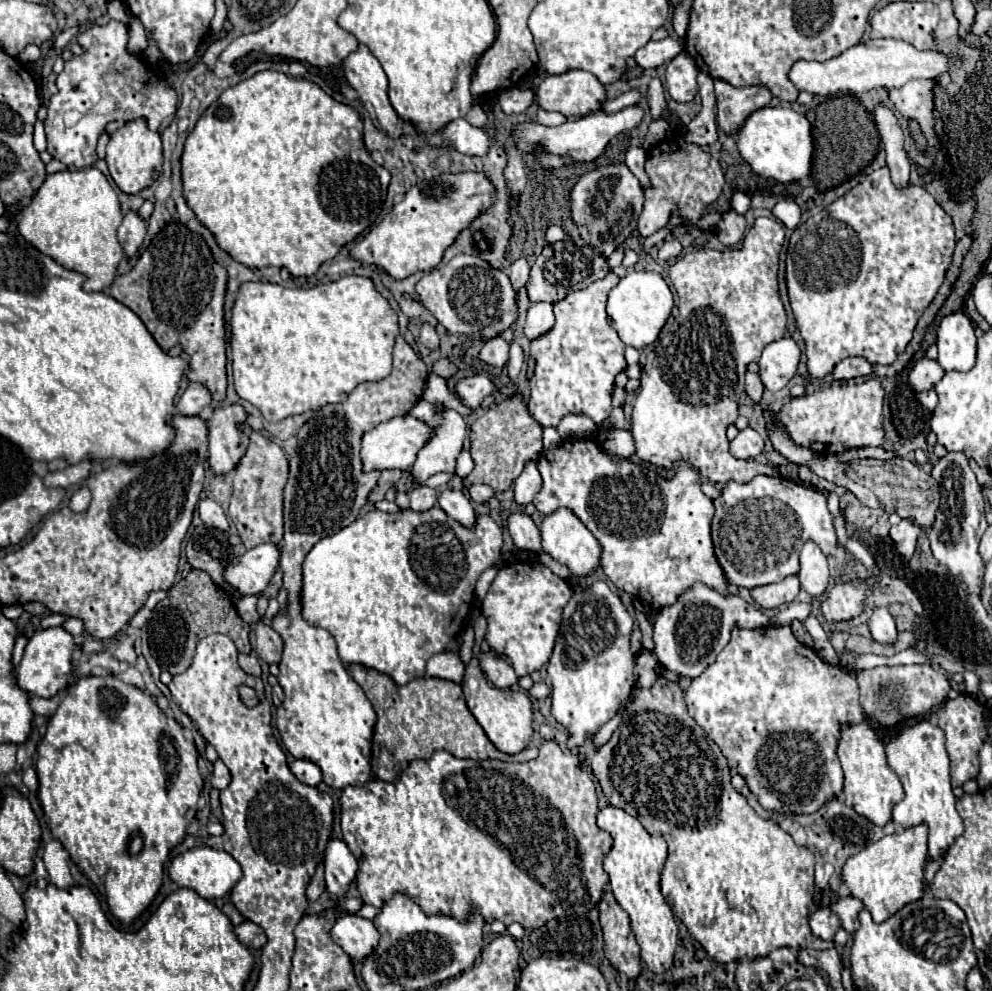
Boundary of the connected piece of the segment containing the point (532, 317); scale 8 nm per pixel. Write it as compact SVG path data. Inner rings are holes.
M536 302L528 308L528 318L526 318L526 326L524 330L532 330L532 340L542 336L544 332L548 332L554 326L554 312L552 312L552 304L550 302Z

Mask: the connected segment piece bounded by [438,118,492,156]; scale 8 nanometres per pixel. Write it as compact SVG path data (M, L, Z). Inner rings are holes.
M464 118L450 122L438 134L444 136L444 138L448 138L452 148L460 150L462 154L470 154L470 156L482 156L482 154L486 154L488 146L492 144L492 138L484 130L470 126Z

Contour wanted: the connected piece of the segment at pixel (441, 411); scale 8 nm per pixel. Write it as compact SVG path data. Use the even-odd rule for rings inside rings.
M424 398L410 410L410 414L432 428L432 434L430 434L428 442L424 444L424 448L420 450L420 454L418 454L418 458L416 458L414 466L412 466L414 486L418 482L428 480L430 476L434 476L438 472L454 474L456 472L456 460L458 460L460 452L462 452L462 444L464 444L464 438L466 438L466 422L464 422L464 418L456 410L452 410L452 408L438 408L436 404L426 402Z

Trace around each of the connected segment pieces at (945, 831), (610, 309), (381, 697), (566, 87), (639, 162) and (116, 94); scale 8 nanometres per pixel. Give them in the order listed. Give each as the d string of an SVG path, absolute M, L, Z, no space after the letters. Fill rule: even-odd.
M928 720L906 726L886 746L886 756L890 768L898 774L904 786L904 800L894 806L894 822L902 828L912 828L926 824L930 830L928 860L936 860L948 852L952 842L964 832L962 820L956 812L956 798L950 786L950 758L944 746L944 734L938 726L932 726Z
M634 270L634 272L628 272L618 282L618 286L610 290L608 302L606 302L606 314L608 314L610 326L618 332L618 336L626 346L644 348L658 338L662 326L666 324L672 312L672 306L674 306L672 292L660 274Z
M352 664L348 666L350 676L356 680L356 684L364 690L366 698L372 702L376 714L378 714L378 722L374 728L374 742L372 742L372 768L374 774L380 780L386 782L396 782L398 776L408 768L408 764L416 758L428 760L436 750L446 750L452 752L456 758L472 758L472 760L486 760L486 758L496 758L496 760L504 760L504 762L530 762L538 756L538 748L526 748L518 754L500 754L500 750L496 750L496 746L492 746L492 742L488 742L488 736L484 734L482 726L476 722L476 718L472 716L472 712L468 710L466 702L464 702L464 694L462 694L462 686L450 680L440 680L440 678L420 678L420 680L412 680L406 686L398 686L392 682L390 676L370 670L366 666L360 664Z
M570 70L558 76L544 76L536 90L536 104L572 116L596 112L606 102L606 86L586 70Z
M630 148L626 152L626 166L630 168L630 172L640 180L640 184L644 188L650 186L650 178L644 172L644 162L646 162L646 150L644 148Z
M116 20L108 22L106 26L92 24L78 34L76 40L86 48L86 52L66 62L64 72L58 74L58 94L50 98L48 118L44 122L48 152L72 170L92 166L98 160L96 142L108 122L146 118L150 130L162 132L172 122L178 100L174 88L166 86L166 80L148 70L140 56L126 50L126 24Z

